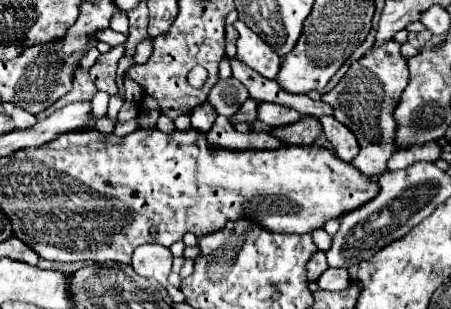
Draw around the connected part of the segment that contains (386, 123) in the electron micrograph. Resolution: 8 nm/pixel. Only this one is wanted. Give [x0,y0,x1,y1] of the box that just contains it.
[321,39,409,175]

